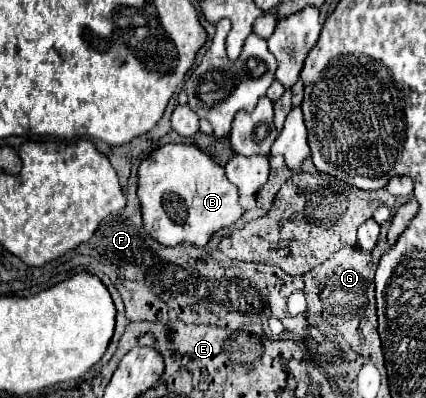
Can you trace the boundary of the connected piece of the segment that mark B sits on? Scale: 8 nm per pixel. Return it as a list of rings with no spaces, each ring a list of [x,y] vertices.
[[[169,143],[165,147],[155,149],[139,167],[139,199],[141,199],[141,211],[143,221],[147,225],[147,231],[159,241],[161,245],[179,245],[179,243],[193,243],[197,247],[207,245],[211,235],[223,227],[233,225],[245,209],[239,203],[239,191],[233,183],[227,181],[225,171],[221,165],[217,165],[211,155],[201,151],[193,143]]]

